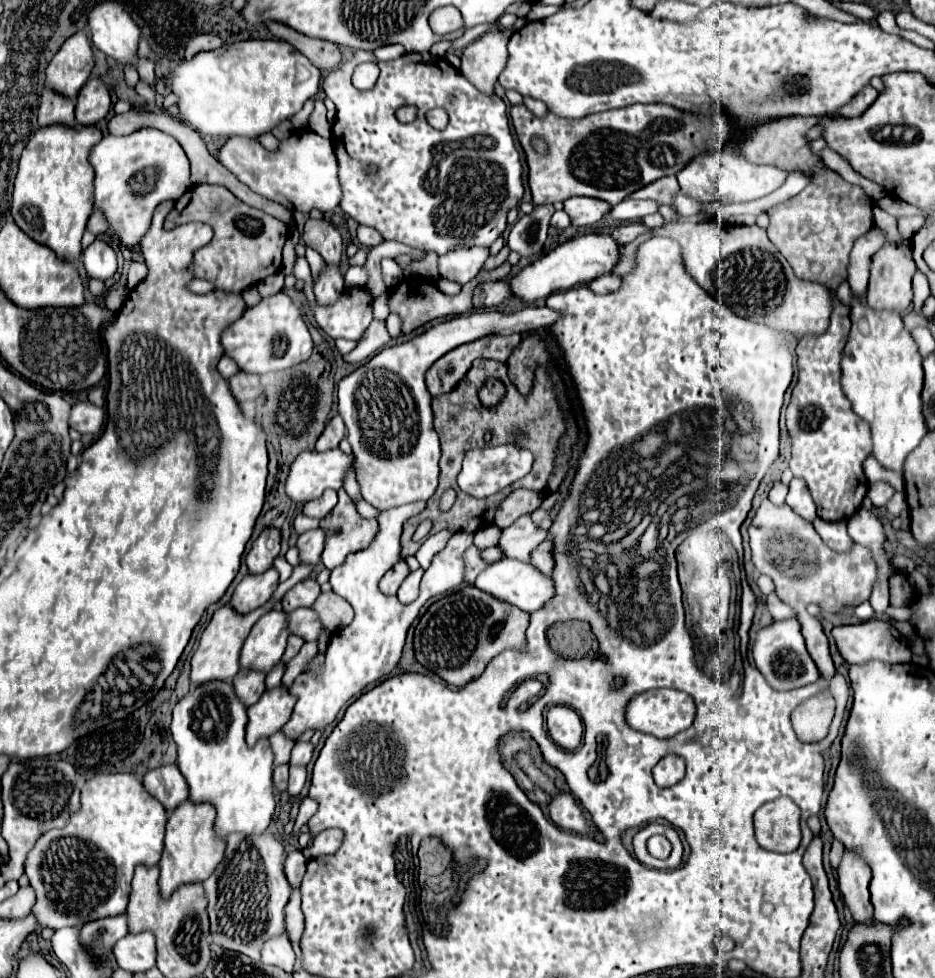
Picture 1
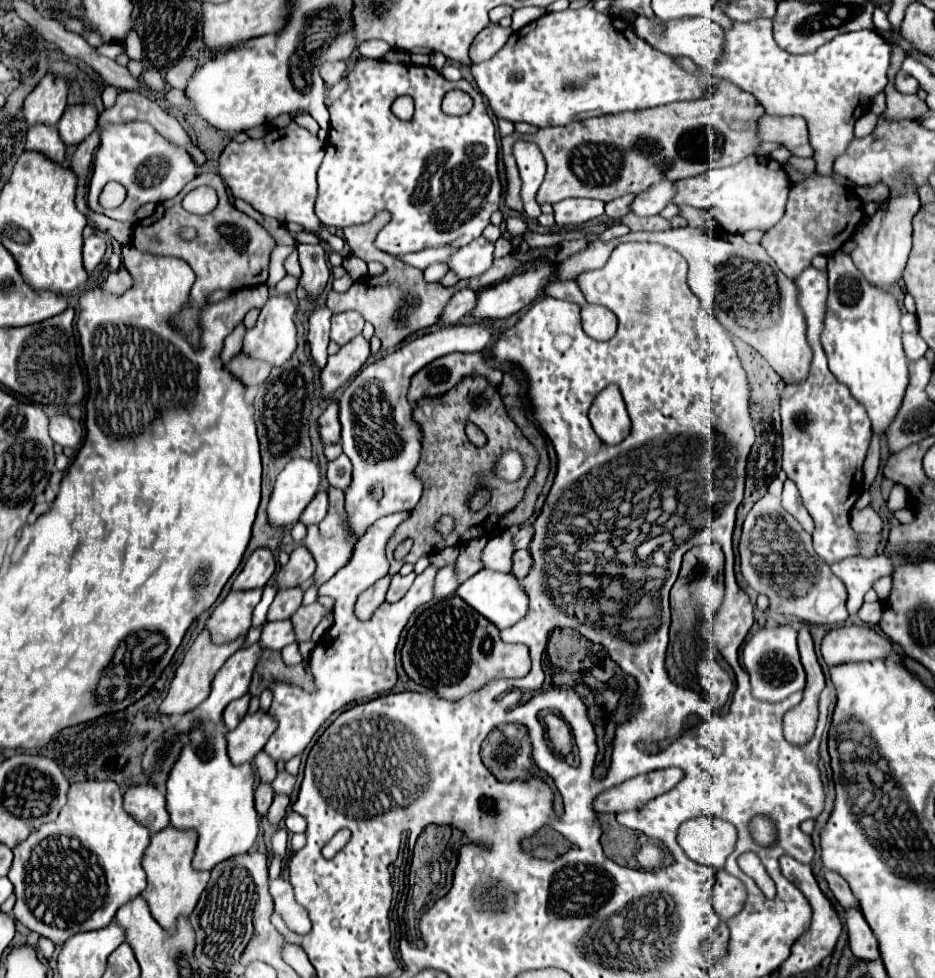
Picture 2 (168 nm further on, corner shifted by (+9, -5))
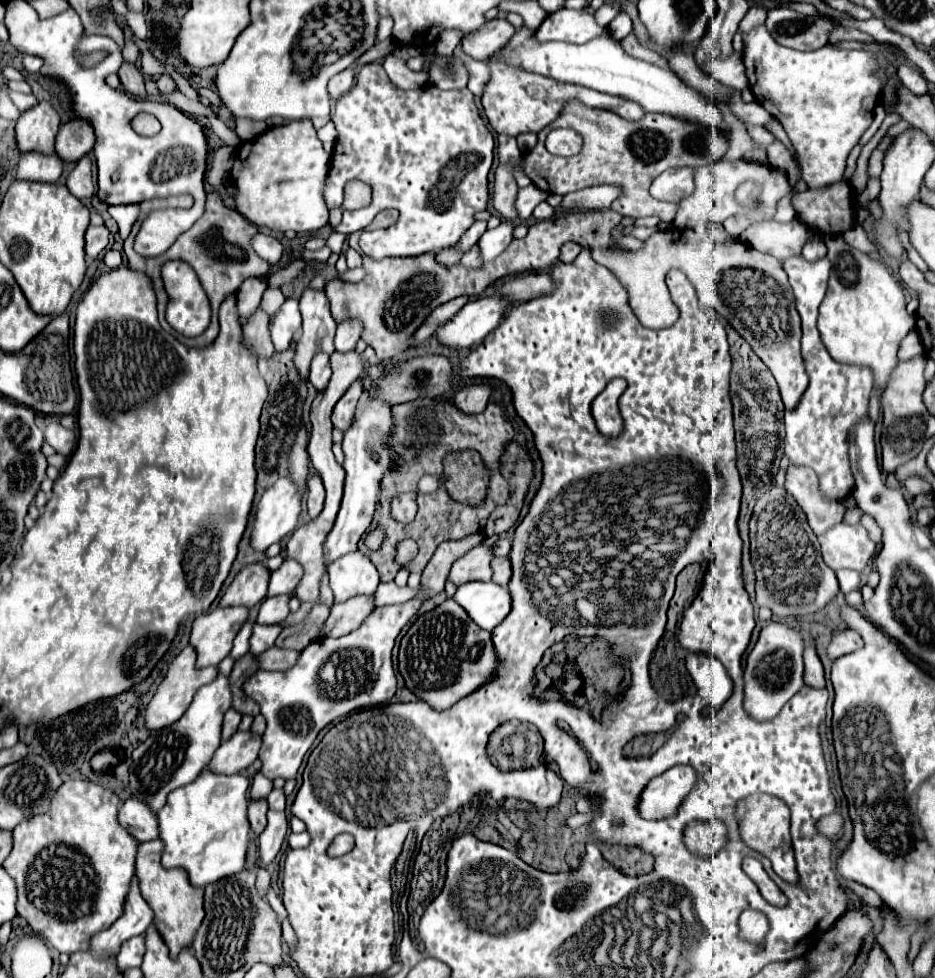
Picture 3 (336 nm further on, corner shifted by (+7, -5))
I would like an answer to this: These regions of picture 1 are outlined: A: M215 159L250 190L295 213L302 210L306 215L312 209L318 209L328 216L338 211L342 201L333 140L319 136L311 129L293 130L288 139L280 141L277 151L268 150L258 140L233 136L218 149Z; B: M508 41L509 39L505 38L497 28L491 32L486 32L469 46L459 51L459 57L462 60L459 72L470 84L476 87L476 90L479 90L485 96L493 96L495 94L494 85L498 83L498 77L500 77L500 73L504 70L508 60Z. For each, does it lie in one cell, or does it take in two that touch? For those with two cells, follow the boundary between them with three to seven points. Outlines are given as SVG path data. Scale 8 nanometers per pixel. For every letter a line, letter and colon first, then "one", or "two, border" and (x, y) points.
A: one
B: one

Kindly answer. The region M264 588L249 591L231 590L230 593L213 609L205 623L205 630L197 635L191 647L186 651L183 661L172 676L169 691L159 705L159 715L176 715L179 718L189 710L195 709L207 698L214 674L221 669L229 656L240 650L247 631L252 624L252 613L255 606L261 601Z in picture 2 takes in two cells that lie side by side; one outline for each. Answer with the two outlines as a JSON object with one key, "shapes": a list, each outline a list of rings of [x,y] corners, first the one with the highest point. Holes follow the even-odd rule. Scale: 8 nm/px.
{"shapes":[[[[264,588],[249,591],[231,590],[213,609],[205,623],[212,643],[227,644],[247,636],[252,624],[252,613],[261,601]]],[[[203,630],[197,635],[191,647],[186,651],[183,661],[172,676],[170,682],[169,691],[166,694],[165,699],[159,705],[159,715],[167,718],[166,715],[176,715],[175,718],[179,718],[189,710],[195,709],[197,705],[201,704],[207,698],[211,684],[214,679],[214,674],[217,674],[217,670],[221,669],[225,661],[229,659],[229,656],[240,650],[245,638],[241,637],[227,644],[216,645],[212,643],[209,631]]]]}

